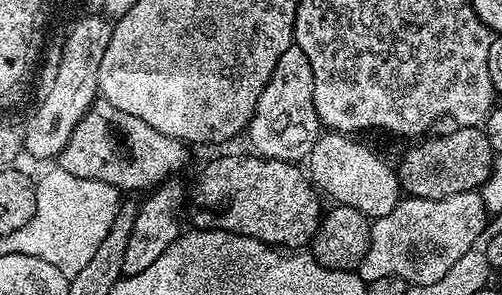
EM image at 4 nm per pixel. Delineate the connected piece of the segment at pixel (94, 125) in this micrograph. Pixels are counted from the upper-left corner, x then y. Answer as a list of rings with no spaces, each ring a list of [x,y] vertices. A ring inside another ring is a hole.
[[[97,100],[74,128],[66,148],[62,148],[58,166],[70,172],[70,176],[98,180],[120,192],[148,192],[181,173],[179,170],[188,162],[188,150],[189,147],[179,138],[166,136],[158,132],[158,128],[150,128],[146,120],[138,120],[138,116],[114,108],[114,104]]]

